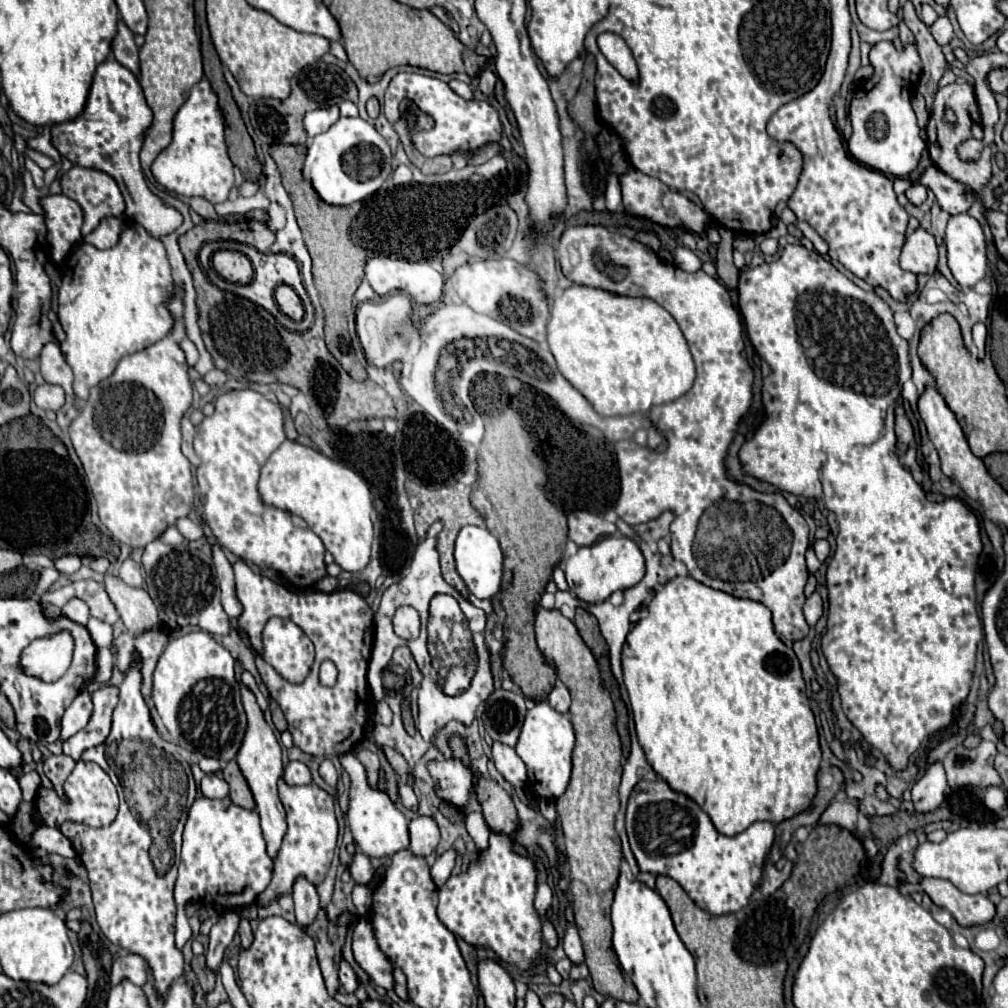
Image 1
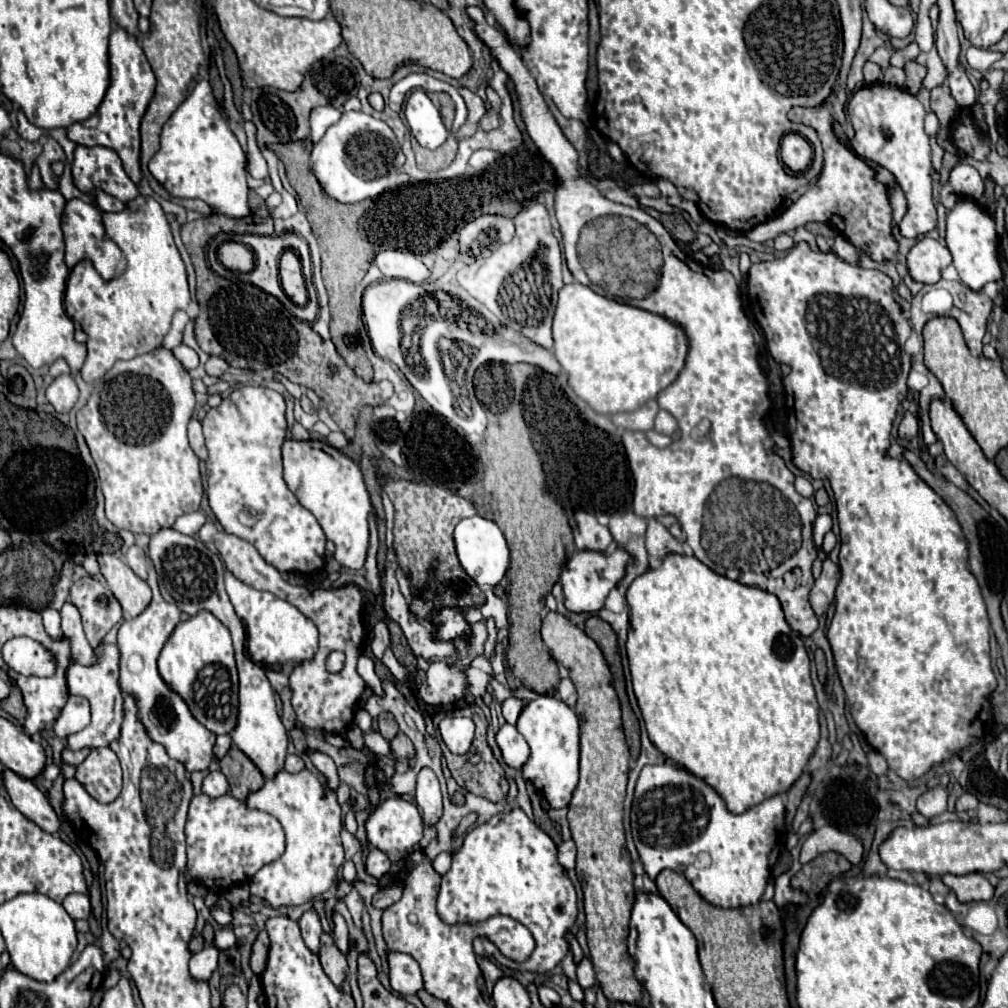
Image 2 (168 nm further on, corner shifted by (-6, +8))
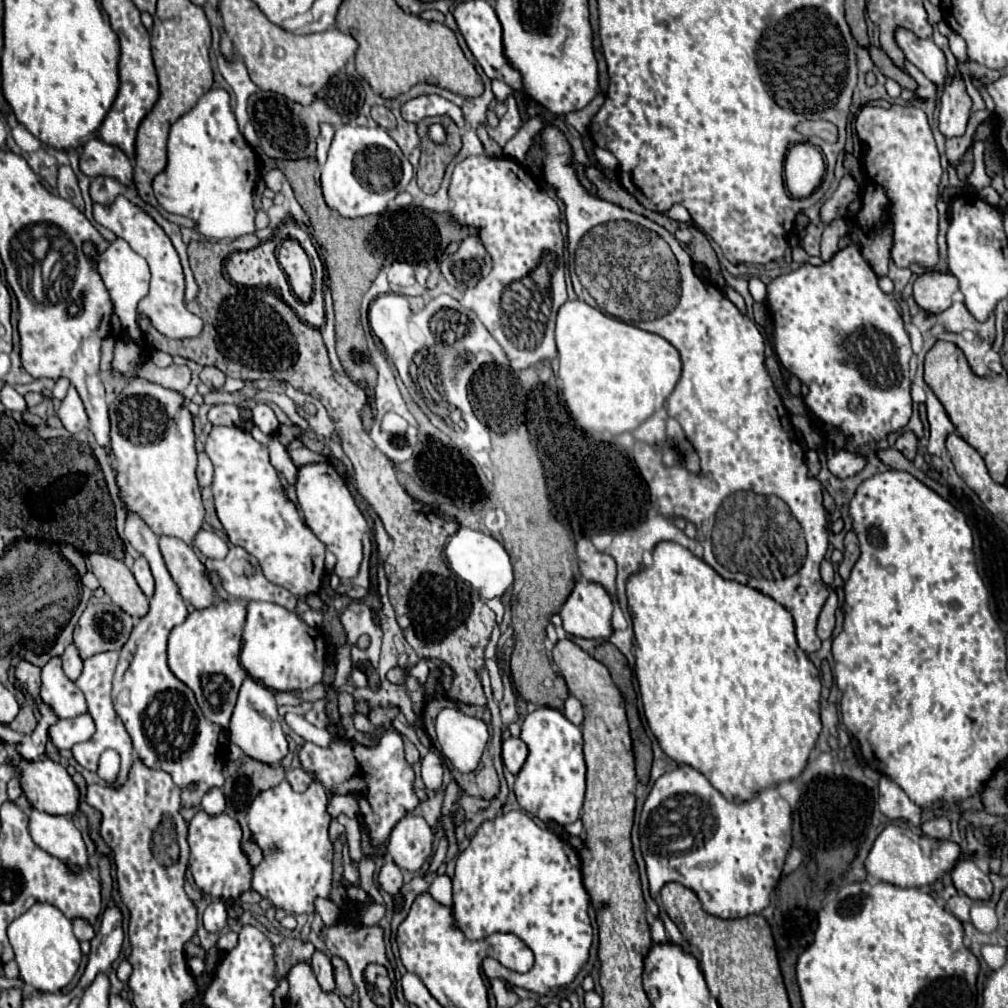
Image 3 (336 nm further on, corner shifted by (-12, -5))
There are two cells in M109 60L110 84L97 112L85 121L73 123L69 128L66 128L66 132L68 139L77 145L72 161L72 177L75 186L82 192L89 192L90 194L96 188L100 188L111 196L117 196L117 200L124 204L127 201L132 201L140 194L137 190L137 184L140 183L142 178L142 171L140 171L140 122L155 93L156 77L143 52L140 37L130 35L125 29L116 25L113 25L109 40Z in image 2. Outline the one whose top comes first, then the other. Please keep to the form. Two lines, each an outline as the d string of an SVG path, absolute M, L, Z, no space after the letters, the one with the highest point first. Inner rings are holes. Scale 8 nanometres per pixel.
M113 25L109 40L110 84L96 113L85 121L73 123L66 128L68 139L78 145L93 147L101 145L115 150L124 171L133 183L140 183L140 122L151 102L156 88L156 77L143 52L140 37L130 35L122 27Z
M76 145L72 161L72 177L79 190L92 194L96 188L100 188L111 196L117 196L117 200L122 201L123 204L132 201L140 194L137 190L137 184L133 183L124 171L123 162L115 150L101 145L93 147Z

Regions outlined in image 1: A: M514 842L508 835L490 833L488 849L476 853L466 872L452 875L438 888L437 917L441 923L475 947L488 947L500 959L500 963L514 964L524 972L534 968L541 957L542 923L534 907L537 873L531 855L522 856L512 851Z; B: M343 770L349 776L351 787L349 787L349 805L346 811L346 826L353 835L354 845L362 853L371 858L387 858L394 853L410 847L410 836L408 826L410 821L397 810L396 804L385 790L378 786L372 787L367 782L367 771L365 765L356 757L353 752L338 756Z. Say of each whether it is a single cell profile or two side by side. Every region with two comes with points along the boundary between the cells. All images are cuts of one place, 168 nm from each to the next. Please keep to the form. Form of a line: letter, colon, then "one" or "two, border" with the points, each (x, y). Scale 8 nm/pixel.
A: one
B: one

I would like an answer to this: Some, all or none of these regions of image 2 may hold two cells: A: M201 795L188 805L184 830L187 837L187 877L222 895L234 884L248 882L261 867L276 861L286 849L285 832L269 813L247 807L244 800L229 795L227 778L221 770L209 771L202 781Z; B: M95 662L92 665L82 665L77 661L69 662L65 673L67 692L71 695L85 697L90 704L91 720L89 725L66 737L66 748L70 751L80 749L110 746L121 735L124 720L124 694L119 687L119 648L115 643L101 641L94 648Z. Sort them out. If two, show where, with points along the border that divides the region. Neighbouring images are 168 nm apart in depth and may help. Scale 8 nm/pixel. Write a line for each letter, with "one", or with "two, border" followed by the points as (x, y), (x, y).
A: two, border (228, 792), (214, 798), (202, 793)
B: one

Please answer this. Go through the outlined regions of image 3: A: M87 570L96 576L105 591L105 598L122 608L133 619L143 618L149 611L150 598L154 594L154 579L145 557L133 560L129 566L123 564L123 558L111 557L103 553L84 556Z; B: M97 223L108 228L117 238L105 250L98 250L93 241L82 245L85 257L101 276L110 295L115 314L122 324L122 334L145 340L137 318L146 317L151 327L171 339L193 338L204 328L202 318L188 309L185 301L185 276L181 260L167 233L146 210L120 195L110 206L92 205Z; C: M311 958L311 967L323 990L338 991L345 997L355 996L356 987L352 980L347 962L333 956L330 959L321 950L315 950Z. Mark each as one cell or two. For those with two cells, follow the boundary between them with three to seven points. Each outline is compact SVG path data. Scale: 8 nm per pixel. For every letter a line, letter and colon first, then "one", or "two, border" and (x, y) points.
A: two, border (130, 566), (129, 568), (132, 571), (134, 580), (149, 599)
B: two, border (117, 237), (138, 253), (148, 265), (149, 289), (136, 305), (137, 317)
C: two, border (330, 958), (333, 973), (334, 988)

